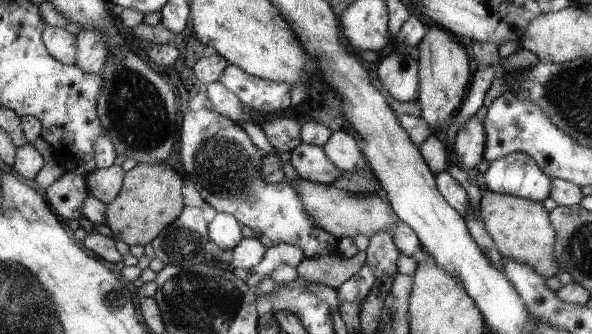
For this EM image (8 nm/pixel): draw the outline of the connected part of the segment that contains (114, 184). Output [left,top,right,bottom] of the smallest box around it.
[87,165,125,206]

